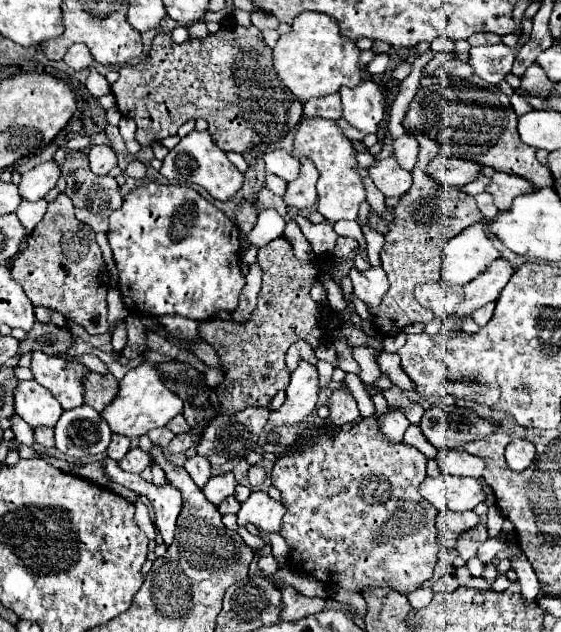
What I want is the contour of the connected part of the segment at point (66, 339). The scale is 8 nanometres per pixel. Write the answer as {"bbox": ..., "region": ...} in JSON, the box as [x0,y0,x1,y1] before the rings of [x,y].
{"bbox":[18,324,74,356],"region":[[[34,324],[34,330],[26,334],[26,338],[18,344],[18,354],[28,354],[28,352],[44,352],[48,356],[56,354],[66,354],[74,344],[74,336],[68,328],[60,328],[56,324]]]}

